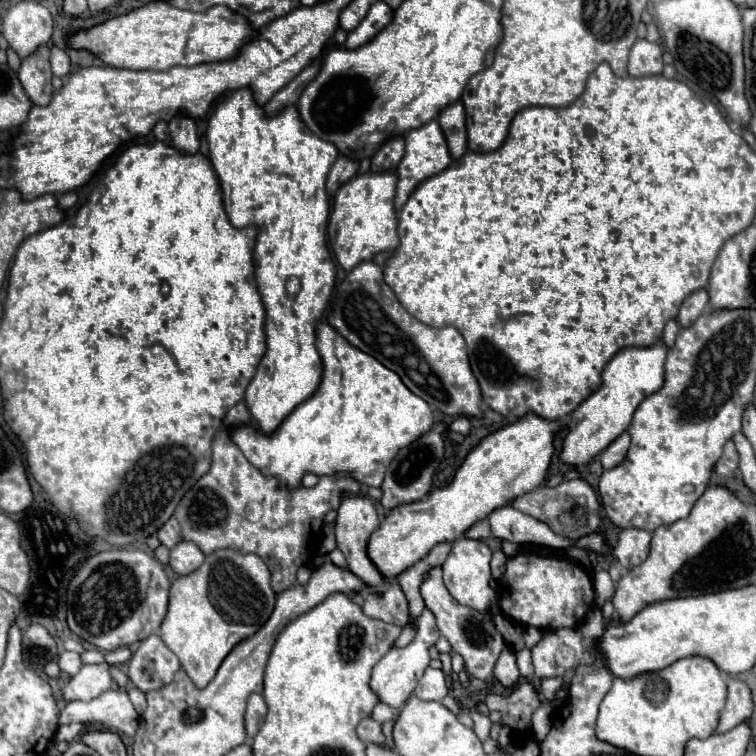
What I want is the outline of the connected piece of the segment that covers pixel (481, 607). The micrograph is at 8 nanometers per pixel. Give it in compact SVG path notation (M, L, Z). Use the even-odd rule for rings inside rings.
M459 538L453 544L451 554L447 556L443 568L445 568L445 586L449 588L449 594L459 602L465 604L477 612L489 612L495 616L499 612L499 600L489 586L489 562L491 562L491 550L487 548L485 542L481 540L469 540L469 538Z

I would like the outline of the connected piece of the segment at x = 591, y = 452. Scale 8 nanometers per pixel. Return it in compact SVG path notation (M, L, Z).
M663 340L647 348L623 348L603 370L603 382L583 404L571 414L567 424L567 436L563 440L561 462L565 464L589 464L601 450L605 450L621 432L625 432L633 420L633 412L647 395L663 386L663 364L667 346Z

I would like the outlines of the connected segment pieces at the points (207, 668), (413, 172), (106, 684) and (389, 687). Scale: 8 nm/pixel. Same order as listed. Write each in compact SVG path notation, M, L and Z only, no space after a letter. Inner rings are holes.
M229 548L215 550L195 572L179 576L171 584L169 610L159 636L177 654L193 684L205 688L213 680L221 660L235 644L253 636L263 626L273 606L275 592L271 590L271 576L257 554L241 554Z
M431 120L429 124L423 124L421 128L415 128L411 132L405 134L405 156L397 166L397 174L399 174L399 182L397 182L397 194L395 194L395 208L399 210L401 204L405 204L405 200L409 198L409 192L413 192L413 188L427 180L429 176L435 176L437 172L443 172L451 162L451 152L447 146L447 140L443 136L443 130L439 126L437 120Z
M85 664L77 676L73 676L65 688L63 696L65 700L93 700L101 692L109 690L113 684L113 678L109 674L111 664Z
M425 608L419 622L417 622L415 640L405 648L391 648L373 668L371 688L375 690L375 694L379 696L381 702L389 704L395 710L399 710L405 704L405 700L413 694L413 688L417 686L417 680L421 680L425 668L429 666L429 648L435 646L439 636L441 634L439 634L439 628L435 624L435 616Z

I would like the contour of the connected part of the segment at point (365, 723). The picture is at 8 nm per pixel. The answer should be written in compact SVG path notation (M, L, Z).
M371 716L363 718L363 720L357 724L357 736L359 736L365 744L369 744L369 742L373 742L373 744L385 742L385 736L383 736L383 732L381 732L381 724L375 722Z

